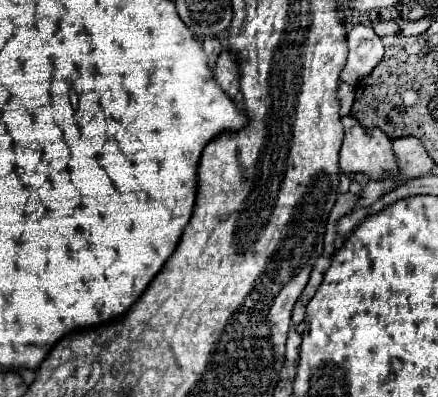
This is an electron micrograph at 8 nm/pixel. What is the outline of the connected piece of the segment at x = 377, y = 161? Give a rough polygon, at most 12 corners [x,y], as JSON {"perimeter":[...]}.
{"perimeter":[[341,117],[339,169],[397,175],[391,139]]}

